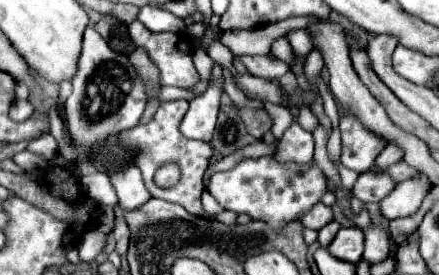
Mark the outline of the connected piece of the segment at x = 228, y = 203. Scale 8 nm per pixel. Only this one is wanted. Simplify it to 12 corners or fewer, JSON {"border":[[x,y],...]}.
{"border":[[243,158],[215,172],[223,210],[281,230],[329,192],[311,162]]}

